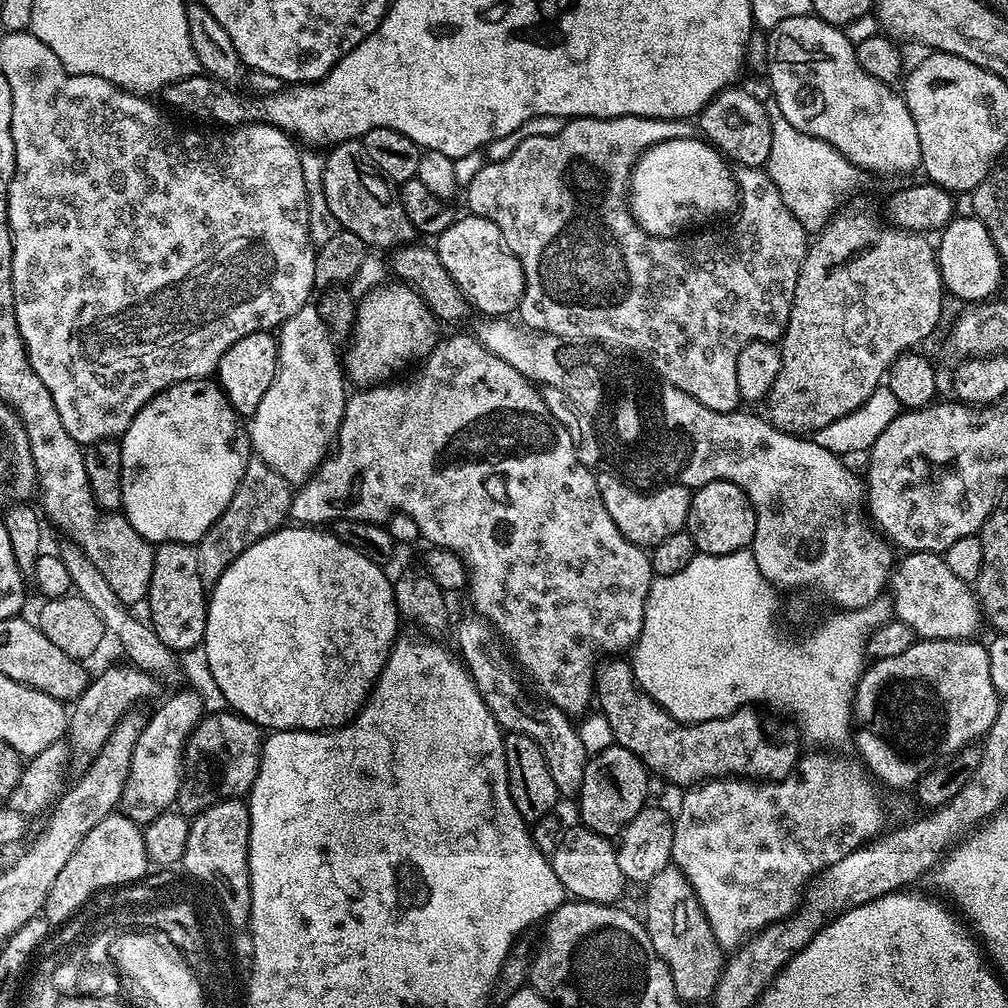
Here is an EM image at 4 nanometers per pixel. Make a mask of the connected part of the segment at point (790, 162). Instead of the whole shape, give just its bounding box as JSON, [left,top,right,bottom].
[763,96,904,234]

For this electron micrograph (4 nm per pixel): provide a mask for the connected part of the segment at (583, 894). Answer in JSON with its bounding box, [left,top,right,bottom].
[550,824,628,905]

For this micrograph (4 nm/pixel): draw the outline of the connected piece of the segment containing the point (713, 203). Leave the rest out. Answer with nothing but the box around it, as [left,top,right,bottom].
[630,138,740,238]

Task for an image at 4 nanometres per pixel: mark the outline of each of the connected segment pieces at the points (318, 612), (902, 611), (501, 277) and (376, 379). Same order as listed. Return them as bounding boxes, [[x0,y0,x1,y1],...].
[[202,526,398,732],[890,552,982,640],[434,214,524,318],[342,282,438,389]]

